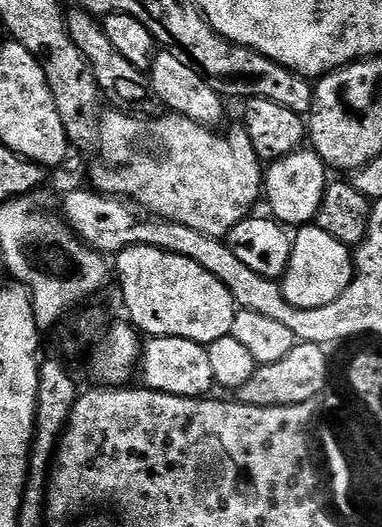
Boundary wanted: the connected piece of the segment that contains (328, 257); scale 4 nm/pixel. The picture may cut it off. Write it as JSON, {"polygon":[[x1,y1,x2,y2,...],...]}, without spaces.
{"polygon":[[306,225,292,236,293,252,283,278,280,290,292,307,319,309,331,305,353,280,354,252,343,241,335,241,331,233,323,233,315,225]]}

